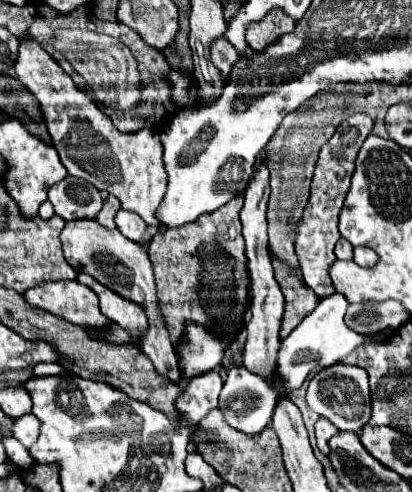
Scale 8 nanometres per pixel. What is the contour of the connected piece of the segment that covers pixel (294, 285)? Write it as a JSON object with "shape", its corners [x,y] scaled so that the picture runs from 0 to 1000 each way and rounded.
{"shape":[[[658,512],[653,520],[663,533],[667,569],[692,602],[692,634],[687,634],[687,659],[682,659],[682,687],[692,687],[697,675],[706,675],[716,659],[726,659],[726,650],[735,650],[735,642],[745,642],[745,634],[755,634],[765,618],[774,618],[779,606],[765,593],[755,593],[755,585],[735,581],[735,573],[721,565],[716,549],[697,533],[677,528]]]}

